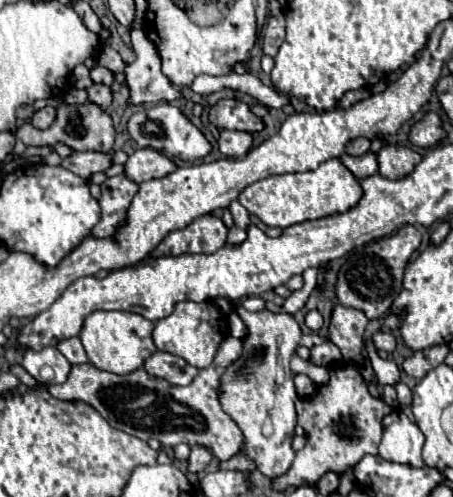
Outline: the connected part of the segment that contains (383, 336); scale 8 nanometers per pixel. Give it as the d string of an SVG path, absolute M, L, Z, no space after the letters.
M377 331L373 335L373 343L377 349L383 349L387 353L393 353L397 349L397 339L391 335L391 333L383 333L383 331Z

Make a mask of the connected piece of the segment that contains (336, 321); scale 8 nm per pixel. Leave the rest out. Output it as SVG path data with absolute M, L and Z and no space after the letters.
M335 305L333 315L331 315L331 325L329 325L329 339L335 343L343 355L345 363L361 365L363 355L363 333L367 327L369 319L365 317L363 311L345 307L345 305Z

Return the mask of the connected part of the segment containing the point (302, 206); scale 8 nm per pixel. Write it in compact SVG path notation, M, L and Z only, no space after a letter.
M329 159L321 163L315 171L271 175L267 179L261 179L241 193L239 203L249 213L257 215L267 227L285 229L295 223L323 219L335 213L347 213L361 201L361 197L363 189L359 179L339 159Z

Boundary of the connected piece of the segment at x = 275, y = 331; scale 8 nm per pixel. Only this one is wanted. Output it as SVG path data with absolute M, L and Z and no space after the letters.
M217 297L213 303L223 313L235 311L249 329L249 335L243 339L243 355L225 371L221 379L221 405L241 427L245 435L245 455L255 461L257 469L267 477L285 475L295 459L291 437L297 423L297 391L289 359L299 345L315 345L315 335L303 335L291 315L271 313L267 309L249 313L243 305L233 307L225 297Z

